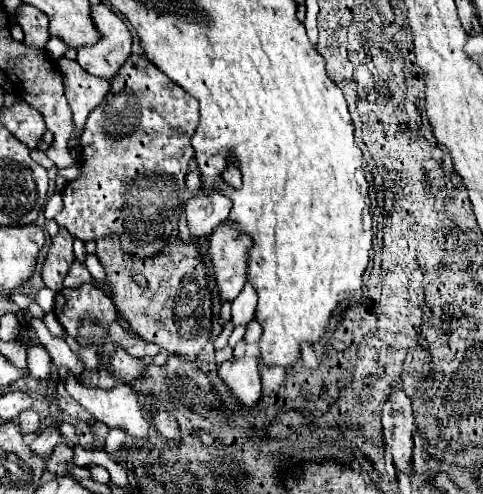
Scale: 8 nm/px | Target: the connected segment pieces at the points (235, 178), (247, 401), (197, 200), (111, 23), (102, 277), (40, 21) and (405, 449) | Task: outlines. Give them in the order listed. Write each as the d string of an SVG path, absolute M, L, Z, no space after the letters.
M230 161L230 163L228 163L228 167L224 169L222 179L224 179L226 183L230 183L230 187L236 187L236 185L240 185L240 183L242 183L242 179L240 179L240 171L238 171L238 167L236 167L232 161Z
M244 355L240 359L232 357L218 367L220 377L234 391L242 405L254 405L262 395L260 381L260 359L254 355Z
M202 191L186 201L186 215L188 215L188 227L190 235L196 239L208 237L214 227L218 227L222 221L228 219L232 209L232 201L228 197L222 197L218 191L204 195Z
M104 3L94 5L90 15L94 27L98 27L100 41L92 45L92 51L76 51L76 61L90 75L112 79L112 75L116 75L130 55L132 35L126 23Z
M87 253L85 265L92 277L97 281L106 281L106 273L95 255Z
M22 3L18 7L16 21L24 29L24 35L26 35L24 45L44 49L46 41L50 39L50 35L48 35L48 17L42 11L38 11L36 7Z
M396 389L382 409L382 433L394 457L396 471L406 473L410 467L414 431L416 425L412 417L412 401L402 389Z

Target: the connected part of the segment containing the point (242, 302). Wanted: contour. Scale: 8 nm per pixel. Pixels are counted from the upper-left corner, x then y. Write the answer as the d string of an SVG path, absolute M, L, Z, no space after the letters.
M246 283L244 289L240 291L240 295L232 301L234 325L248 323L254 317L254 311L256 311L256 291L252 291L252 287L248 287L248 283Z

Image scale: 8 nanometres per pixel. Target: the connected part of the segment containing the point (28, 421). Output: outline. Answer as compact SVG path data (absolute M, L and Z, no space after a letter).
M28 409L28 411L20 413L18 419L20 419L18 425L20 425L20 429L22 429L24 433L40 433L40 431L42 431L42 421L40 421L40 417L36 415L36 411Z

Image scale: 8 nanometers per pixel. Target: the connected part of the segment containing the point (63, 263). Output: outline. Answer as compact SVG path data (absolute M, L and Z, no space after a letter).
M64 227L58 231L56 237L52 237L50 251L46 253L46 259L42 265L44 285L52 291L56 291L56 287L62 287L62 281L68 273L68 267L74 261L72 241L74 241L74 237L68 231L64 231Z

